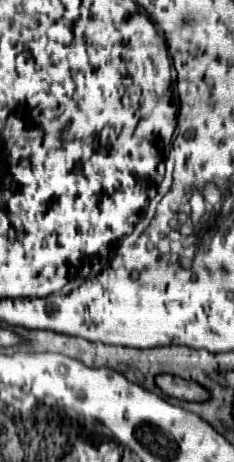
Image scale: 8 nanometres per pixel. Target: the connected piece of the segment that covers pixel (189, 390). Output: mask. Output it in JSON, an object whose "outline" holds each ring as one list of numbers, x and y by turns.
{"outline":[[160,374,160,376,156,376,156,384,160,386,160,390,166,396,172,396,172,398,180,398,180,400,188,400,188,402,210,400,210,396,208,396,210,392,194,380,184,380,184,378,178,378,172,374]]}

